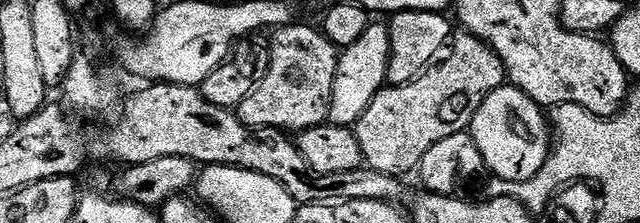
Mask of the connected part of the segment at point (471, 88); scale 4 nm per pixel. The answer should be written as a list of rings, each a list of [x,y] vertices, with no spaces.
[[[457,31],[443,59],[433,62],[418,79],[411,80],[409,84],[381,88],[379,94],[370,102],[366,114],[362,114],[362,118],[354,125],[356,137],[362,146],[365,165],[375,172],[397,178],[404,178],[407,172],[415,173],[422,162],[422,154],[426,154],[426,150],[430,150],[434,142],[442,142],[442,138],[450,138],[450,134],[465,131],[471,125],[478,106],[482,106],[490,93],[505,87],[505,84],[504,67],[496,51],[474,34]]]

